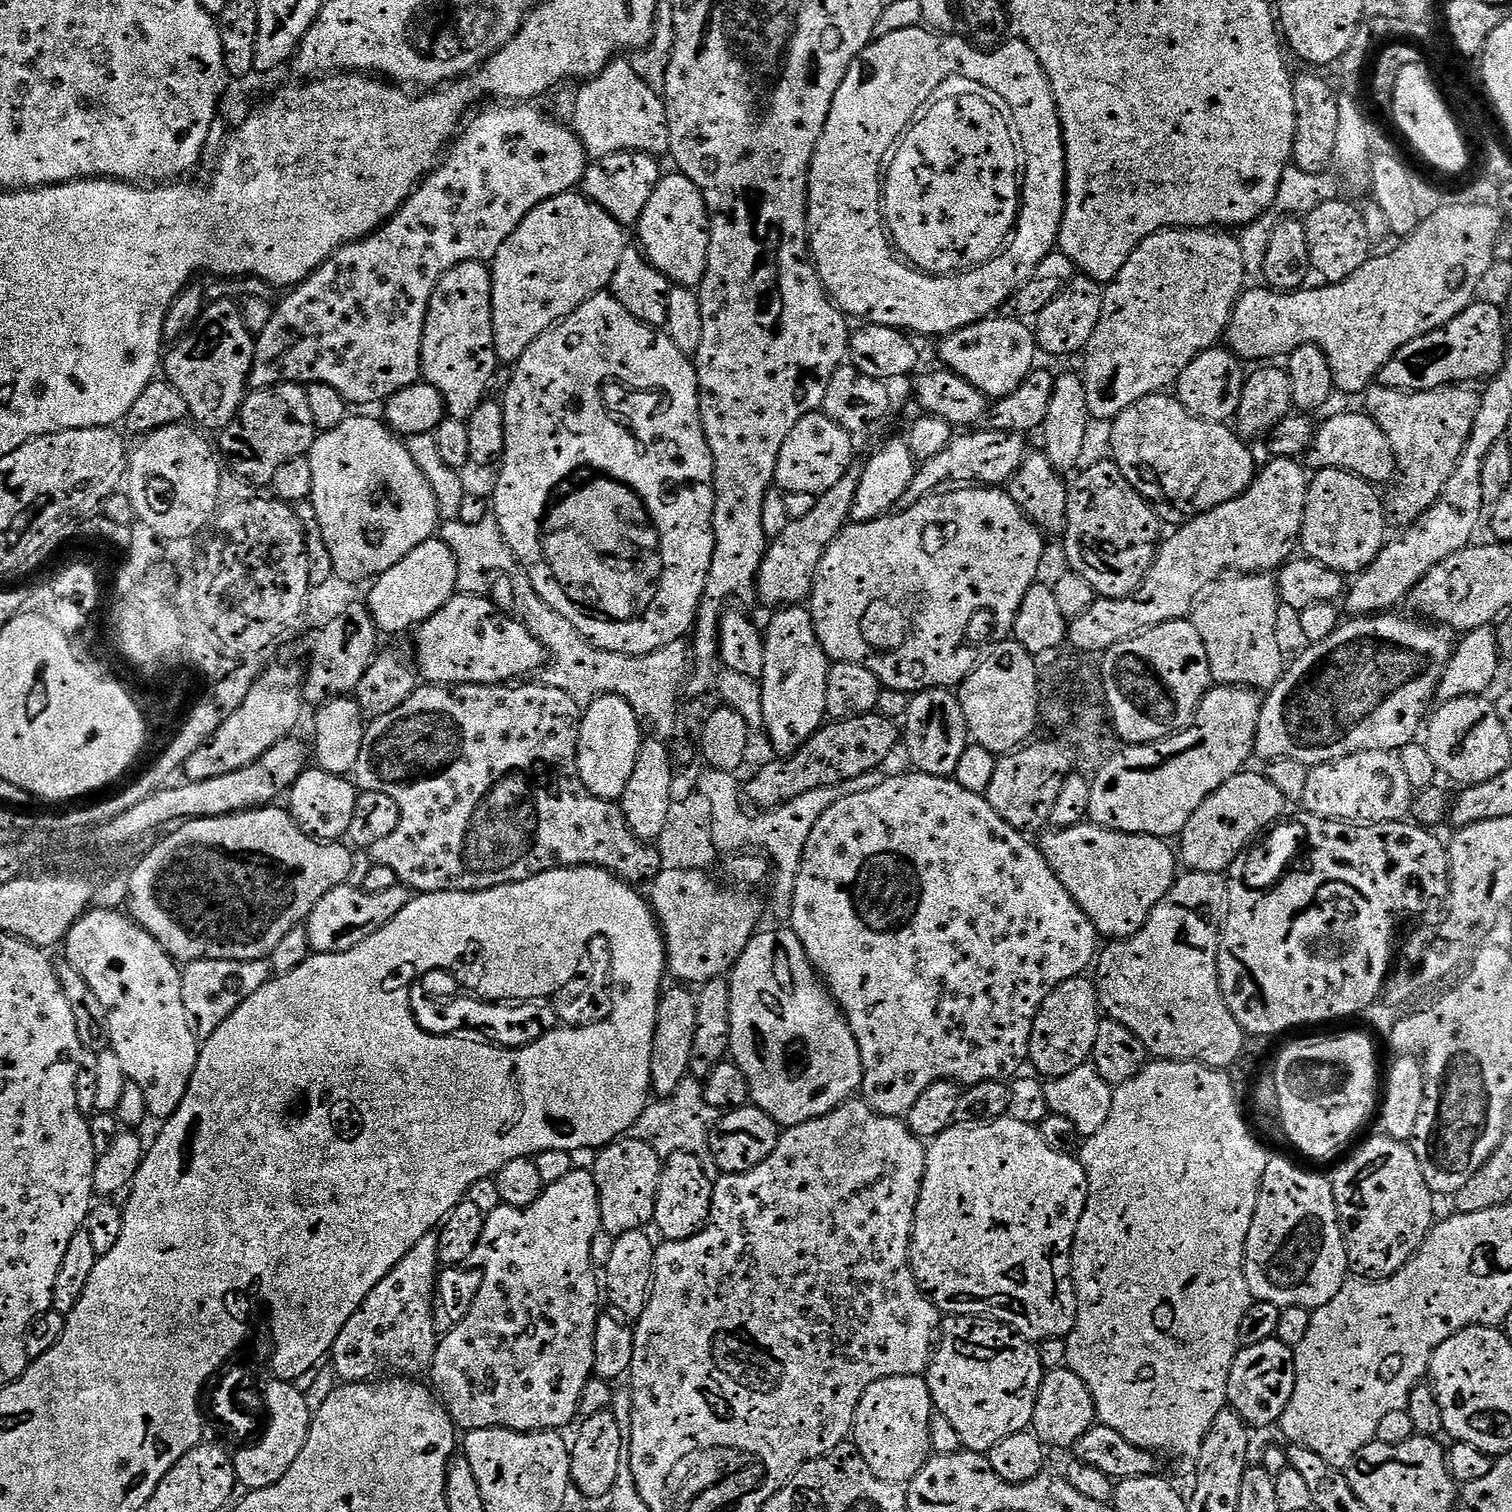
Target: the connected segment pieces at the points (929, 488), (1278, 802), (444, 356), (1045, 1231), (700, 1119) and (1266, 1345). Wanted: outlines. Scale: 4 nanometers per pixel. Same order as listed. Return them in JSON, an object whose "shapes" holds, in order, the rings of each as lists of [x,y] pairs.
{"shapes":[[[[968,430],[953,435],[949,445],[934,458],[923,461],[916,469],[914,482],[906,490],[903,503],[916,504],[926,500],[937,491],[939,484],[948,484],[953,480],[956,486],[1004,486],[1019,472],[1026,459],[1024,452],[1025,437],[1011,432]]],[[[1241,770],[1235,776],[1230,777],[1217,792],[1208,797],[1202,806],[1190,818],[1190,822],[1184,827],[1182,835],[1179,837],[1178,852],[1188,863],[1187,867],[1193,872],[1219,872],[1227,873],[1227,868],[1231,869],[1236,861],[1240,859],[1242,853],[1263,833],[1273,827],[1281,819],[1286,801],[1284,795],[1274,786],[1274,782],[1268,780],[1267,775],[1256,772]]],[[[471,260],[454,266],[438,282],[430,298],[424,323],[424,337],[420,351],[422,376],[442,394],[447,415],[454,420],[467,422],[489,395],[488,383],[498,369],[494,350],[494,322],[492,321],[492,274],[487,263]]],[[[1011,1115],[1002,1116],[998,1120],[986,1120],[983,1122],[956,1122],[951,1128],[947,1128],[941,1136],[935,1137],[927,1145],[926,1148],[926,1166],[924,1167],[924,1181],[922,1182],[922,1190],[918,1198],[918,1206],[916,1207],[916,1217],[914,1218],[914,1226],[912,1227],[912,1273],[916,1275],[916,1281],[920,1283],[920,1289],[927,1292],[932,1298],[932,1303],[937,1308],[948,1314],[957,1316],[982,1316],[985,1318],[999,1318],[1003,1323],[1011,1326],[1025,1339],[1033,1342],[1041,1342],[1040,1340],[1056,1340],[1068,1337],[1074,1330],[1076,1325],[1076,1315],[1078,1314],[1079,1302],[1076,1300],[1076,1283],[1072,1280],[1072,1247],[1074,1246],[1074,1238],[1078,1230],[1078,1222],[1084,1213],[1084,1207],[1088,1201],[1088,1175],[1084,1169],[1084,1165],[1080,1163],[1076,1156],[1067,1156],[1058,1150],[1054,1150],[1054,1146],[1050,1146],[1050,1142],[1046,1142],[1046,1138],[1042,1138],[1039,1127],[1026,1122],[1018,1122],[1012,1119]]],[[[689,1078],[682,1082],[682,1086],[678,1086],[678,1090],[672,1096],[649,1103],[643,1114],[634,1122],[630,1136],[649,1143],[664,1158],[673,1156],[675,1152],[693,1152],[704,1161],[704,1169],[712,1174],[717,1171],[717,1167],[716,1161],[712,1159],[708,1115],[710,1109],[704,1101],[701,1081]]],[[[1277,1338],[1258,1342],[1249,1348],[1241,1347],[1234,1358],[1228,1383],[1228,1399],[1231,1407],[1253,1428],[1279,1425],[1286,1406],[1294,1398],[1296,1385],[1296,1352],[1290,1345]]]]}

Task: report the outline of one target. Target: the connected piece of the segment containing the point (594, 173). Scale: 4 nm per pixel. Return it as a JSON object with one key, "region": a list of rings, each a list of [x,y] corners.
{"region":[[[622,152],[609,157],[593,159],[584,172],[582,181],[583,195],[625,226],[639,225],[646,202],[656,195],[656,187],[662,175],[661,162],[655,155],[646,152]]]}

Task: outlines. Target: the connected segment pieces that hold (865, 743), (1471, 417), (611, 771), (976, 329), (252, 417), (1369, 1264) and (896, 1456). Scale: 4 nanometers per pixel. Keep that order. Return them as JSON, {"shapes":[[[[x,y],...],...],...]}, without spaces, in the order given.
{"shapes":[[[[879,714],[837,719],[825,723],[824,727],[804,745],[795,756],[772,758],[772,761],[746,784],[746,796],[764,810],[789,804],[796,796],[806,794],[815,788],[834,788],[846,778],[864,776],[877,771],[880,763],[896,748],[896,739],[902,732]]],[[[1471,387],[1413,392],[1412,404],[1392,404],[1384,398],[1370,408],[1370,415],[1389,439],[1396,459],[1399,479],[1388,488],[1393,487],[1388,496],[1386,492],[1386,508],[1389,513],[1396,512],[1398,519],[1417,521],[1439,500],[1443,487],[1454,474],[1471,436],[1481,399],[1468,388]]],[[[616,695],[595,698],[581,715],[577,769],[581,787],[590,790],[596,797],[609,802],[621,799],[635,771],[637,758],[644,741],[641,721],[633,707]]],[[[988,317],[943,337],[939,344],[943,365],[992,400],[1014,393],[1035,369],[1038,357],[1035,331],[1015,317]]],[[[275,384],[273,388],[249,391],[239,414],[219,433],[219,447],[222,452],[224,447],[223,455],[232,459],[230,467],[237,476],[256,486],[268,486],[286,462],[312,449],[317,435],[307,387],[303,384]]],[[[1377,1134],[1353,1154],[1352,1160],[1338,1165],[1336,1173],[1331,1173],[1330,1179],[1340,1219],[1346,1225],[1351,1271],[1366,1280],[1386,1280],[1398,1269],[1405,1268],[1410,1257],[1416,1255],[1424,1245],[1424,1240],[1437,1219],[1437,1201],[1426,1182],[1424,1166],[1421,1157],[1416,1155],[1415,1147],[1411,1143]]],[[[891,1376],[879,1380],[874,1382],[874,1386],[870,1386],[870,1390],[866,1390],[866,1394],[862,1394],[862,1402],[856,1411],[854,1447],[862,1454],[862,1458],[866,1458],[866,1466],[870,1466],[870,1470],[874,1470],[878,1478],[891,1484],[907,1485],[933,1455],[932,1416],[934,1417],[934,1405],[924,1376]]]]}

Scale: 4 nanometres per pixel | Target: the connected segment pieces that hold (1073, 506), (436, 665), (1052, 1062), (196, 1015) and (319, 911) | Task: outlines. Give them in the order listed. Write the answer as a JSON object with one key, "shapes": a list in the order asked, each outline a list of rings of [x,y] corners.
{"shapes":[[[[1105,458],[1101,464],[1092,464],[1086,468],[1068,488],[1066,501],[1068,529],[1064,532],[1064,552],[1068,555],[1067,567],[1081,575],[1093,587],[1097,597],[1122,600],[1139,590],[1148,572],[1151,571],[1152,564],[1156,561],[1158,545],[1162,540],[1162,535],[1160,536],[1162,521],[1157,516],[1155,508],[1134,490],[1134,486],[1130,486],[1130,482],[1126,482],[1120,468],[1111,459]]],[[[455,595],[425,621],[415,633],[414,659],[421,677],[428,684],[508,684],[528,678],[531,672],[539,673],[546,664],[546,649],[532,637],[532,631],[519,619],[511,620],[505,609],[498,607],[487,595]]],[[[1086,976],[1068,979],[1062,984],[1062,986],[1058,986],[1056,990],[1052,992],[1051,996],[1048,996],[1046,998],[1046,1002],[1038,1010],[1038,1014],[1036,1015],[1036,1021],[1034,1022],[1034,1030],[1032,1031],[1032,1050],[1030,1053],[1030,1064],[1031,1067],[1034,1066],[1037,1068],[1037,1070],[1035,1069],[1035,1071],[1041,1077],[1047,1079],[1056,1079],[1058,1077],[1065,1076],[1066,1074],[1070,1074],[1070,1071],[1072,1070],[1078,1070],[1078,1066],[1082,1066],[1083,1064],[1089,1063],[1089,1060],[1091,1059],[1091,1054],[1094,1048],[1094,1042],[1098,1038],[1098,1028],[1102,1019],[1102,1009],[1100,1007],[1099,989],[1093,981],[1091,983],[1088,979],[1089,977]]],[[[267,959],[263,960],[200,960],[189,963],[182,972],[182,1002],[186,1002],[186,1014],[192,1019],[192,1026],[201,1041],[206,1041],[250,998],[259,988],[273,979],[272,965]]],[[[340,885],[332,888],[314,906],[308,915],[306,927],[312,952],[316,954],[334,954],[345,952],[370,938],[370,934],[380,932],[412,900],[413,893],[404,885],[394,886],[382,893],[372,893],[354,885]]]]}

